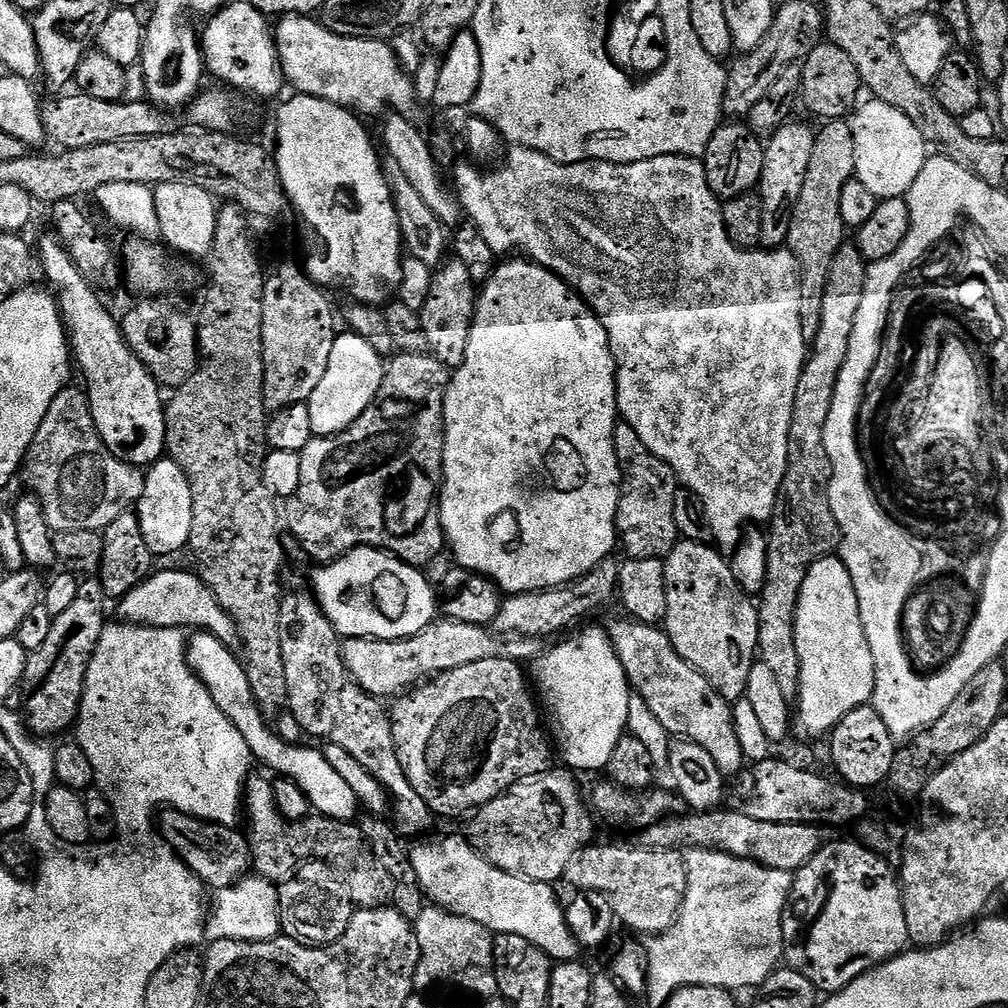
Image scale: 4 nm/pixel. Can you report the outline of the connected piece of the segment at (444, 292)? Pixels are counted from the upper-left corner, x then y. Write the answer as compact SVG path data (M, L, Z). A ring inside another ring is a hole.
M457 258L435 269L430 282L430 294L426 294L424 309L420 313L422 330L426 330L426 340L431 355L436 356L450 370L458 369L466 358L466 346L470 342L472 319L476 316L478 285L470 278L463 262Z

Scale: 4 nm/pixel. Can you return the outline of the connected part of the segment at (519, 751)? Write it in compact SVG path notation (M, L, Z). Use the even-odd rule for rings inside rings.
M491 656L482 662L470 662L470 666L458 666L458 670L442 672L439 676L421 683L411 694L401 695L393 703L397 704L390 708L394 746L398 750L398 762L402 762L402 770L406 770L406 778L410 782L410 786L414 786L414 790L420 795L422 802L426 802L426 806L437 817L460 816L463 812L465 814L471 813L484 804L489 804L494 798L498 798L507 788L513 788L519 780L529 780L532 776L541 776L542 773L549 771L551 764L548 763L551 762L552 756L554 760L554 748L546 735L546 728L542 723L542 712L538 707L537 697L530 687L529 677L526 675L525 669L523 672L520 668L523 667L517 661L508 660L505 656Z

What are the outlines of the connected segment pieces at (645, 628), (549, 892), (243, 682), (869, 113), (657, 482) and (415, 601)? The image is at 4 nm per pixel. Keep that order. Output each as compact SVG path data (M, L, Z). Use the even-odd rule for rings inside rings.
M631 618L623 619L614 621L610 626L607 625L606 631L622 662L627 683L631 687L633 684L636 687L633 689L644 699L646 706L650 706L650 715L656 719L656 723L662 725L669 737L689 740L702 746L702 750L708 751L710 758L714 758L714 766L718 766L718 770L724 773L725 777L732 778L743 772L746 761L742 742L738 742L736 723L732 717L733 705L724 700L722 694L718 694L718 690L714 690L714 686L710 686L710 682L706 682L706 678L702 678L702 674L698 674L694 666L690 666L690 662L680 657L663 627L642 624Z
M436 835L417 839L413 843L416 845L406 852L406 859L412 869L415 883L435 907L443 908L445 912L452 912L455 916L461 916L470 922L478 922L493 934L522 934L526 942L534 942L534 946L538 946L538 950L545 952L553 962L577 959L578 945L566 926L565 905L562 900L560 904L552 884L527 880L498 870L498 866L494 866L485 856L475 852L463 835Z
M197 631L188 641L188 667L204 683L206 690L210 690L214 706L218 706L218 710L222 710L222 714L226 714L226 718L234 722L238 734L246 738L246 746L250 746L253 761L260 763L261 760L269 768L269 773L276 772L272 774L285 780L293 780L295 784L302 786L302 794L306 794L306 798L319 815L327 816L329 820L355 821L358 805L354 790L350 790L349 784L336 773L334 766L326 762L319 747L299 748L296 744L287 744L268 725L271 723L256 705L256 699L250 690L250 682L246 678L241 657L237 653L235 656L232 651L233 649L218 637L208 632Z
M881 100L869 101L861 103L850 120L855 140L856 178L880 199L905 197L928 159L928 145L906 114Z
M634 434L621 435L618 455L622 475L620 477L620 501L616 511L616 530L619 543L624 544L627 555L633 560L667 557L678 542L680 531L674 522L674 498L678 481L674 470L662 462Z
M361 546L352 552L347 552L338 560L325 563L312 576L311 591L320 609L341 637L361 636L371 640L401 640L410 638L428 624L433 623L438 616L438 596L434 586L424 577L419 567L411 568L408 560L399 560L390 552L379 548Z

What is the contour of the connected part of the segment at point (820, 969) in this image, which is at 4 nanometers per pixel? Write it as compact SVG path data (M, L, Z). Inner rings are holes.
M825 843L824 849L806 865L794 874L794 884L797 889L804 888L808 880L820 880L820 892L812 896L812 908L816 917L812 925L797 938L796 944L789 943L786 948L786 964L798 974L810 978L817 993L835 994L841 992L850 982L859 976L864 976L872 969L893 960L909 947L908 931L906 930L906 914L904 899L900 897L900 881L885 857L876 852L853 844Z

